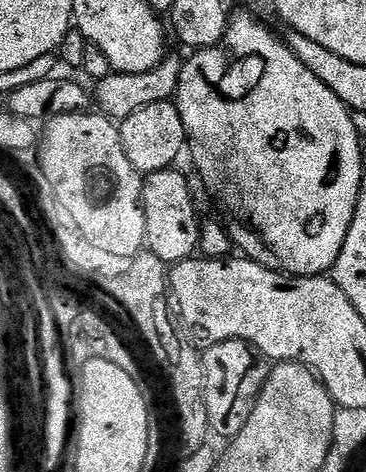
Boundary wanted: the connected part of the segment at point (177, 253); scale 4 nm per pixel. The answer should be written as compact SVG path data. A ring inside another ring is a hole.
M177 168L144 175L141 203L145 213L145 244L148 253L159 256L166 264L185 262L198 253L201 245L202 215L197 215L193 190Z

